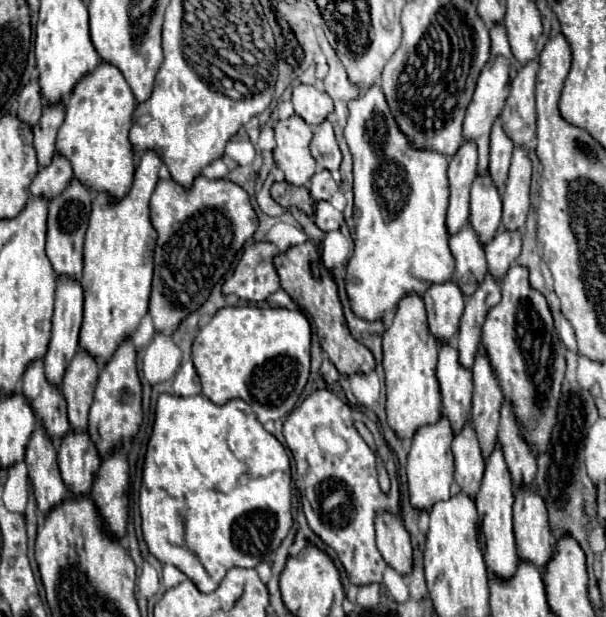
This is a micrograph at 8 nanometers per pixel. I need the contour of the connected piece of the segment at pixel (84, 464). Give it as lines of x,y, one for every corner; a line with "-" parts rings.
69,431
59,443
57,461
63,483
71,495
89,495
93,487
93,471
97,471
101,465
89,435

